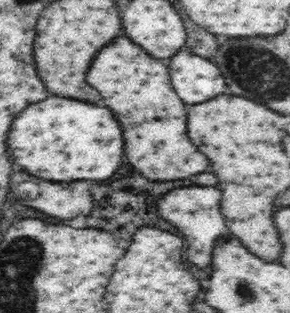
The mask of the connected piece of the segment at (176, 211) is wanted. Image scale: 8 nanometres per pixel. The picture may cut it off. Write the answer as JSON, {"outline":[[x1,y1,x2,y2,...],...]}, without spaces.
{"outline":[[185,187,185,189,173,189,167,195,163,195,157,201,157,211,163,219,167,219,171,225,175,225,185,239,187,245,187,257,191,263,205,267,211,265,211,253,213,253,213,245,219,237,229,235,227,227,225,227,225,219,219,207,221,201,221,191,213,189,213,187]]}

